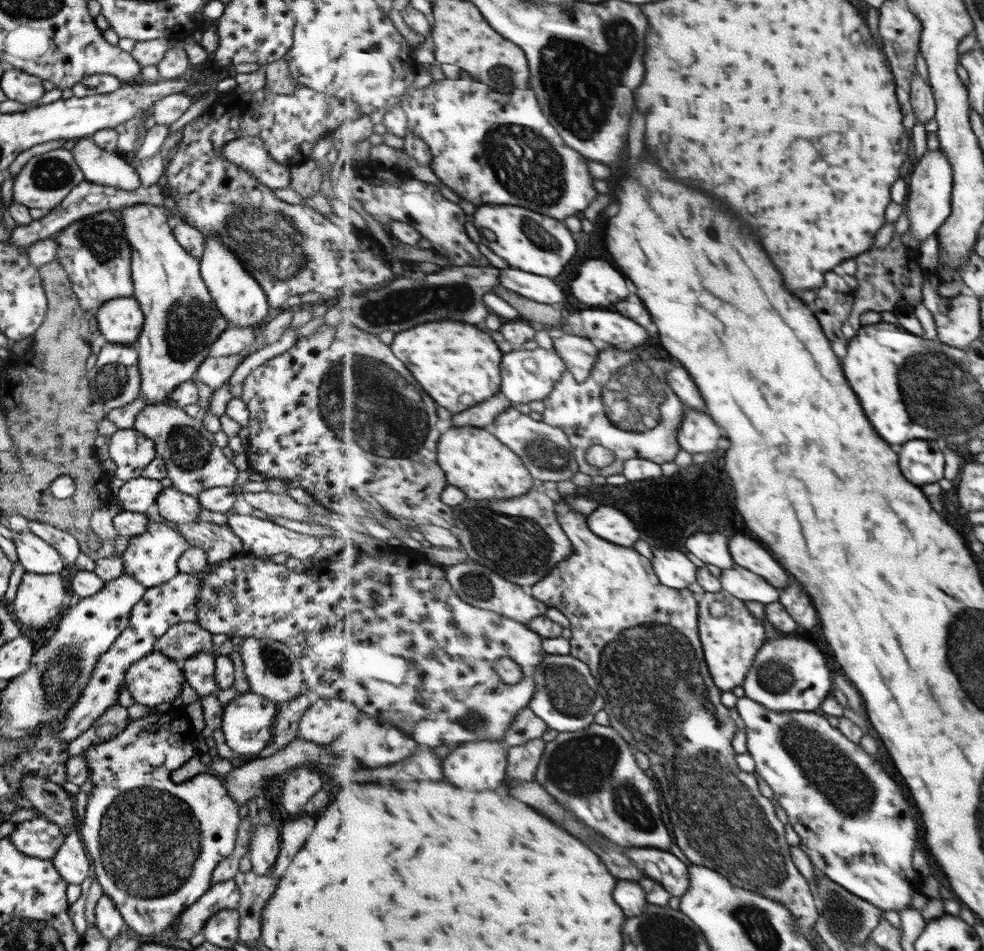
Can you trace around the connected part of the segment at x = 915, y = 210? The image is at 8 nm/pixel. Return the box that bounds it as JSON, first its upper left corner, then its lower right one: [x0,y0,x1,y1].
[904,149,954,242]

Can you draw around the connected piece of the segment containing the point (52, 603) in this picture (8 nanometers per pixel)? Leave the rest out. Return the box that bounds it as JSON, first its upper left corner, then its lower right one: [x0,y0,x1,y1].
[8,572,68,628]

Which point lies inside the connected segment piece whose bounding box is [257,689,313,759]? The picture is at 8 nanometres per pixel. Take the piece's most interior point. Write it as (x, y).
(285, 722)

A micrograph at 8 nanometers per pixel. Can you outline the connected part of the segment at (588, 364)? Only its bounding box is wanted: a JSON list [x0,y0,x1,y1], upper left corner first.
[554,334,600,383]

